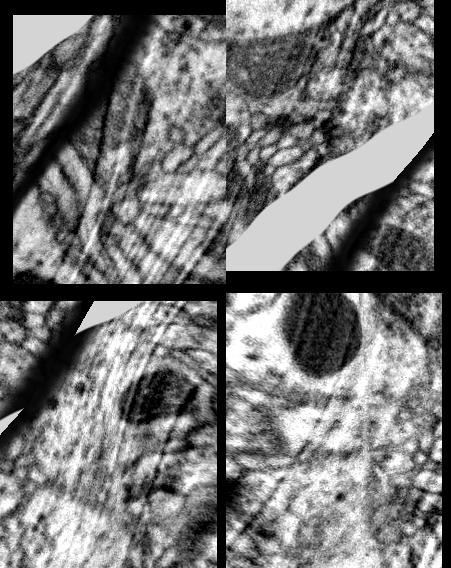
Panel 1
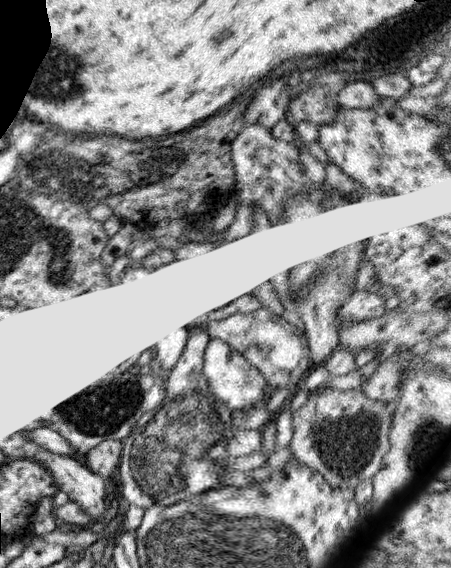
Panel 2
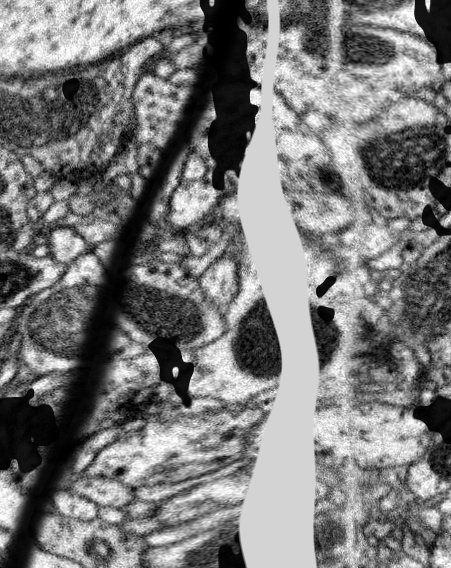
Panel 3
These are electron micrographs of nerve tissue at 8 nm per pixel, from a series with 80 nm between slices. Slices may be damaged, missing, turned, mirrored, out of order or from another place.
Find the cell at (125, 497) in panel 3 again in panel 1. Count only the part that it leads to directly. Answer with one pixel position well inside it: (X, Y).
(172, 190)

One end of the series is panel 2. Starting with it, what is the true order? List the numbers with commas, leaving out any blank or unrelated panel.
2, 3, 1

